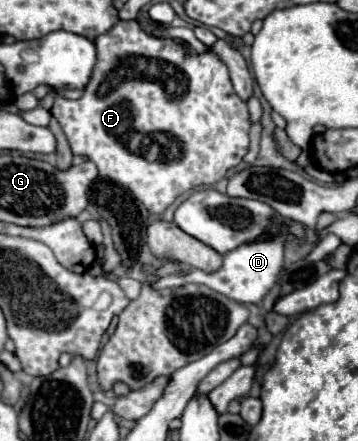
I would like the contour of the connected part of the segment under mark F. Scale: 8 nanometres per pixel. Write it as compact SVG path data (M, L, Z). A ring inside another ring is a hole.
M121 20L117 26L113 26L113 30L109 30L107 34L101 34L95 40L95 48L97 48L97 62L95 62L91 80L85 86L81 98L69 100L69 98L63 98L57 90L51 90L49 94L55 98L53 108L51 108L51 114L61 124L61 128L63 128L63 132L65 132L69 144L71 144L71 150L75 154L83 154L91 162L95 162L97 168L99 168L99 176L101 178L109 178L111 182L117 182L117 184L123 184L125 188L129 188L135 194L135 198L141 200L151 214L163 214L163 210L169 204L173 204L173 200L177 196L181 196L183 192L187 192L191 188L219 182L221 178L225 178L227 170L235 168L243 160L243 156L249 152L249 128L251 128L251 120L249 120L247 104L235 94L233 84L229 80L227 66L211 50L207 54L193 56L187 50L181 50L181 46L177 46L175 40L171 40L171 38L165 40L165 38L155 38L155 36L145 34L141 30L141 26L139 26L137 20L129 20L129 22L123 22Z

